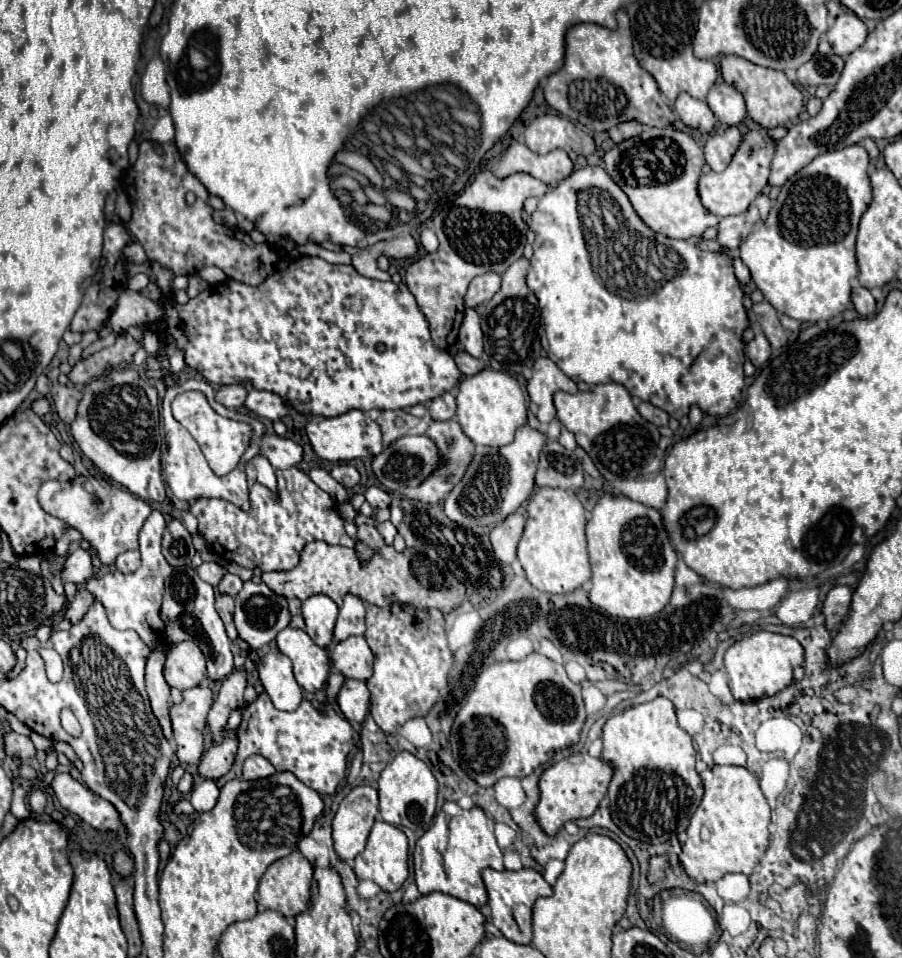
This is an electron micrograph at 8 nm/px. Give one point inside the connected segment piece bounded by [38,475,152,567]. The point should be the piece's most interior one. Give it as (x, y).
(110, 518)

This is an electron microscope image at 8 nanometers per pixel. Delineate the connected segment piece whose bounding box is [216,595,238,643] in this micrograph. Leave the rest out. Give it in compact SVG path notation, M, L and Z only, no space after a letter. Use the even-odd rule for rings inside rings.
M218 595L216 597L216 611L218 611L218 615L224 621L224 627L226 627L226 633L230 637L230 641L234 643L238 639L238 633L236 633L234 621L232 621L232 615L234 615L234 599L230 595Z

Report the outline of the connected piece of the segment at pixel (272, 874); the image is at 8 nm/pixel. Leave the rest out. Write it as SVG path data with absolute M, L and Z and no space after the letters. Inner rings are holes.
M296 849L288 857L274 861L260 879L258 905L296 917L308 905L312 881L310 861Z

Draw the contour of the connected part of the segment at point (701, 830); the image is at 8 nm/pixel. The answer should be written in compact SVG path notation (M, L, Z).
M714 765L700 773L704 799L688 825L688 841L682 845L680 863L686 875L698 883L718 881L726 873L750 875L768 849L770 807L756 775L746 767Z

